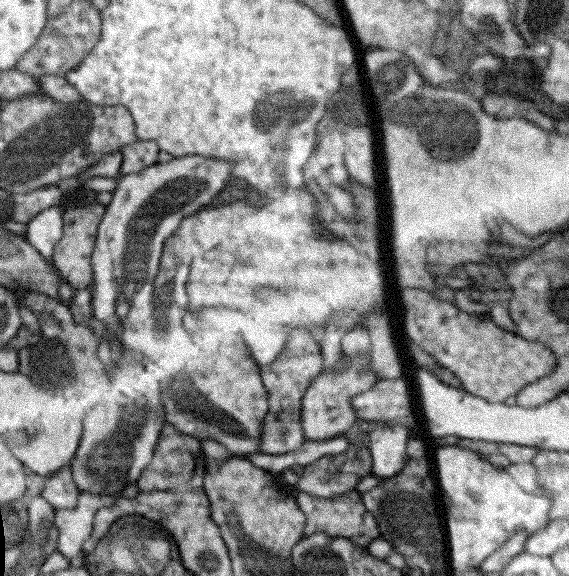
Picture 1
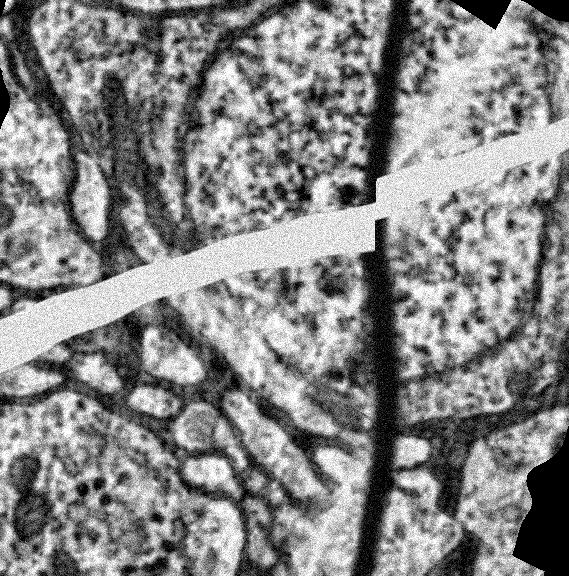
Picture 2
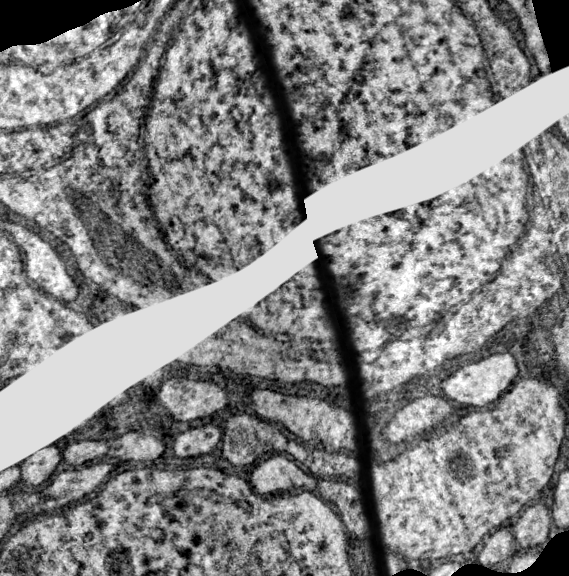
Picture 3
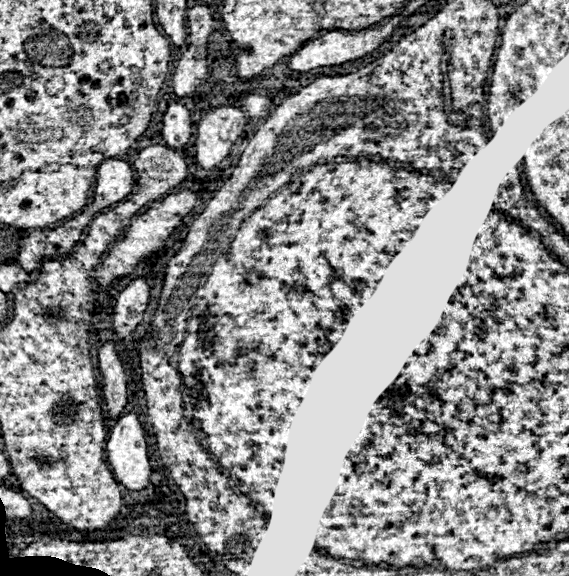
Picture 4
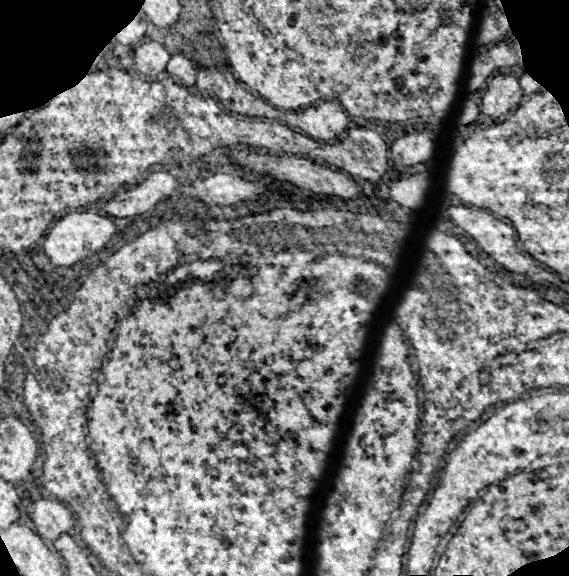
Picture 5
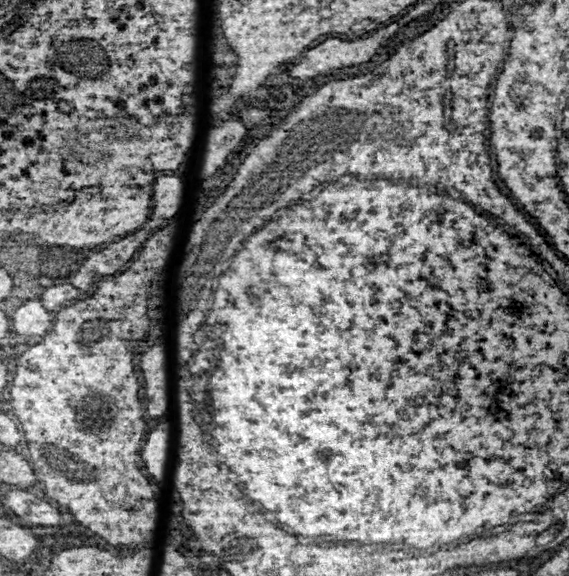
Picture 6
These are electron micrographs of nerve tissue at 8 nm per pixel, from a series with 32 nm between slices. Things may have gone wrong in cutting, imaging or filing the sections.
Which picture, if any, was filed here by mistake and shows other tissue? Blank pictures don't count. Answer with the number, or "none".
1

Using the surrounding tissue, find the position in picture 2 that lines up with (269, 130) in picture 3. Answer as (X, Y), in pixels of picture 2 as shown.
(324, 146)

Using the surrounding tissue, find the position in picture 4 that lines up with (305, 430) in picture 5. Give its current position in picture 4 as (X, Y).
(433, 365)

